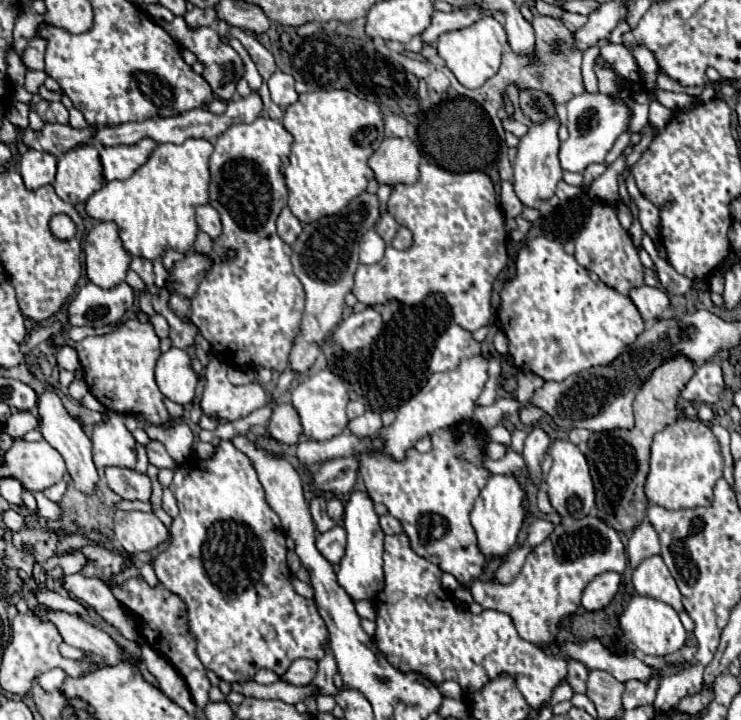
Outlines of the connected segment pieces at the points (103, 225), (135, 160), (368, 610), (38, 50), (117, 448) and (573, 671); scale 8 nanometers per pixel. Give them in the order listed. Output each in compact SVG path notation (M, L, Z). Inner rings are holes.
M98 221L85 236L83 251L86 273L94 285L112 289L126 279L130 253L124 249L114 221Z
M142 139L134 145L116 145L116 147L102 147L100 149L100 163L102 163L102 177L106 181L114 179L128 179L154 151L156 143L152 139Z
M356 601L356 613L364 619L372 619L376 617L376 607L372 601Z
M32 39L28 43L24 53L20 55L26 69L30 69L30 71L42 71L44 69L44 49L46 49L44 39Z
M108 411L108 419L94 427L90 439L94 463L98 469L106 469L110 465L132 469L136 465L136 441L126 429L124 419L124 413Z
M568 661L566 681L574 689L574 693L584 693L586 691L586 679L588 679L588 671L584 669L584 665L580 665L578 661Z

